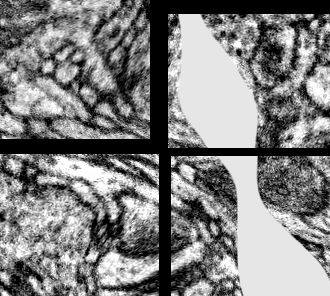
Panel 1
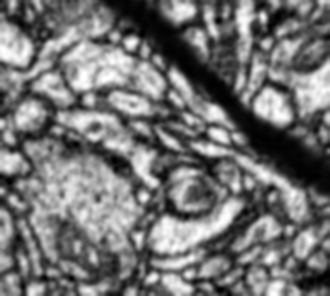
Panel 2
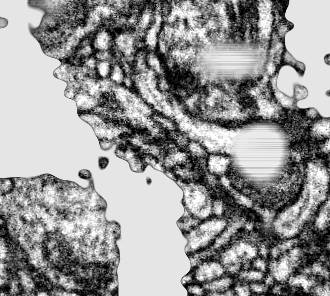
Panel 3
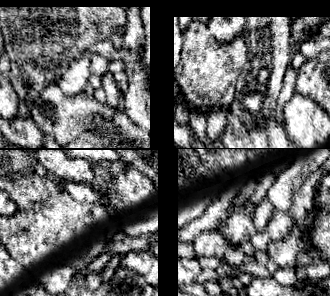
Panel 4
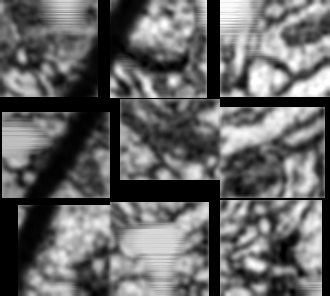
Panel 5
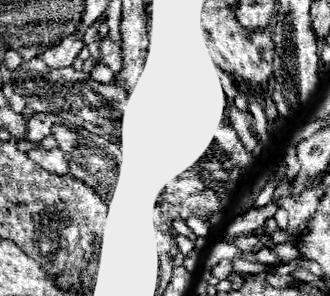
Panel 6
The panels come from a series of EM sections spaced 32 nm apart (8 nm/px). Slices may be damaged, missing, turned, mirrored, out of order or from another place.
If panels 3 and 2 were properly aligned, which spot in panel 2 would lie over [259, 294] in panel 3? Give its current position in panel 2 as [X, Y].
[275, 277]

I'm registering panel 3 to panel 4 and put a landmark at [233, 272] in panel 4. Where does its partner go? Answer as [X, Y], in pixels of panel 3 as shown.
[230, 289]

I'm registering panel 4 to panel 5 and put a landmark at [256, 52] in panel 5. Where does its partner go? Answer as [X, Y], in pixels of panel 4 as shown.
[292, 91]

